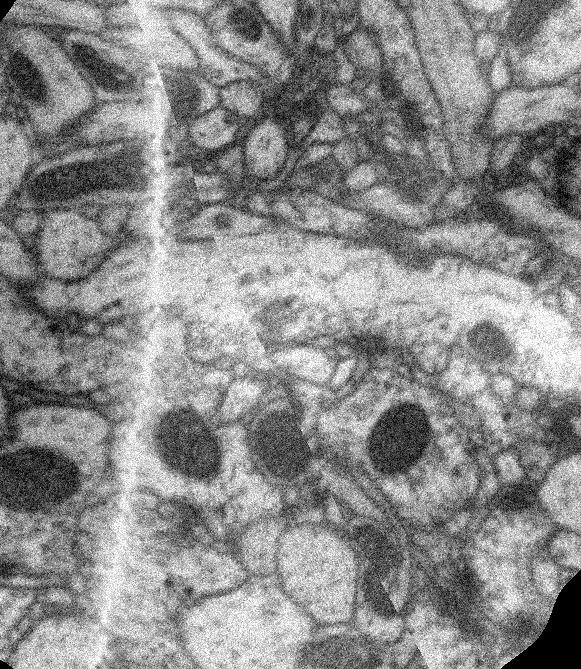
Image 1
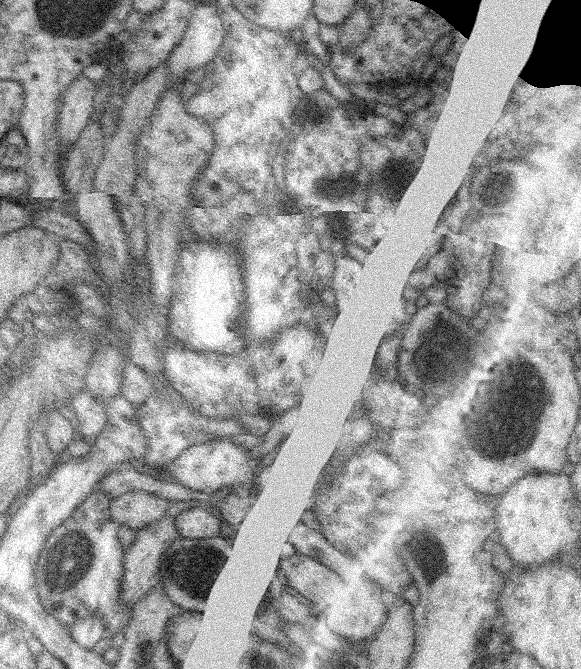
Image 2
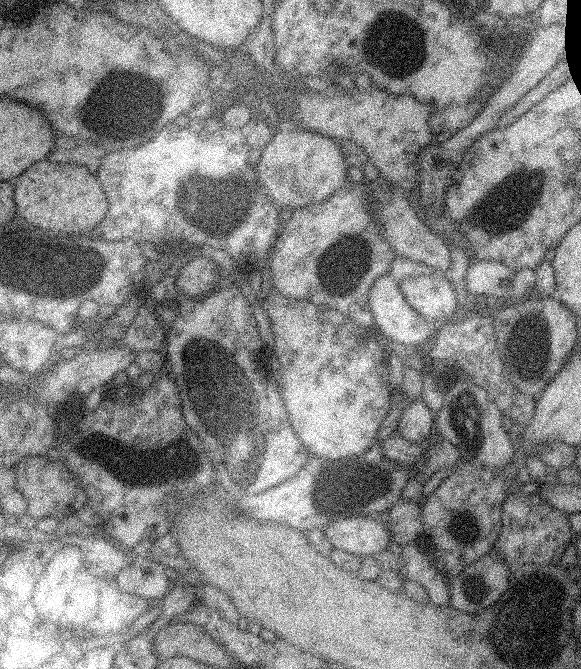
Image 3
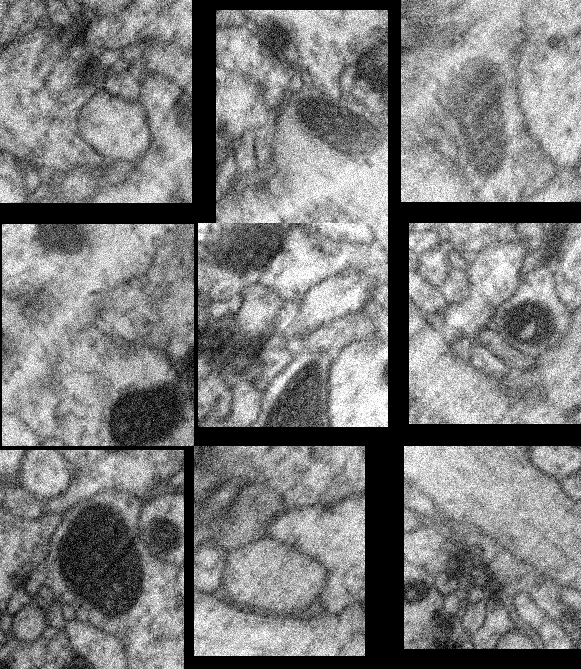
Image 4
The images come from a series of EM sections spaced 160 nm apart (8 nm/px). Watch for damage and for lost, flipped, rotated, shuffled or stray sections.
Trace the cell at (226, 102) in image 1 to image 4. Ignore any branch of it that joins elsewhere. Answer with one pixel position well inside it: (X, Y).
(432, 268)

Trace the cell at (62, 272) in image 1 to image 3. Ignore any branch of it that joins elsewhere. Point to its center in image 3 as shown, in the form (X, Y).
(435, 299)

